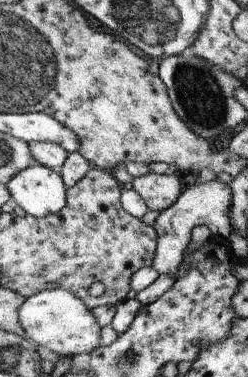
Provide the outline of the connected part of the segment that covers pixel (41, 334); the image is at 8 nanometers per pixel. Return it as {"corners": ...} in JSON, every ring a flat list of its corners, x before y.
{"corners":[[47,288,26,298,18,317,26,336,60,357,82,361,99,347,102,326,83,300,65,289]]}

